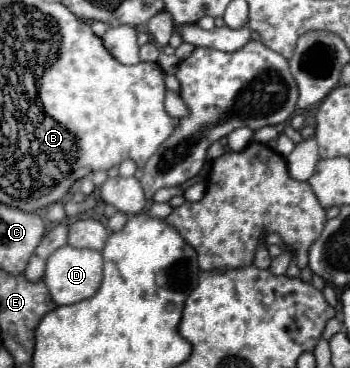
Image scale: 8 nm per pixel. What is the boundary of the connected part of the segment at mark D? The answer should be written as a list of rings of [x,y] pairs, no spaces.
[[[63,246],[47,260],[47,270],[45,270],[43,280],[45,280],[45,284],[51,292],[53,302],[59,304],[59,306],[67,306],[67,304],[75,304],[75,302],[81,302],[85,298],[91,298],[97,292],[97,288],[101,286],[101,280],[103,280],[101,252]]]

